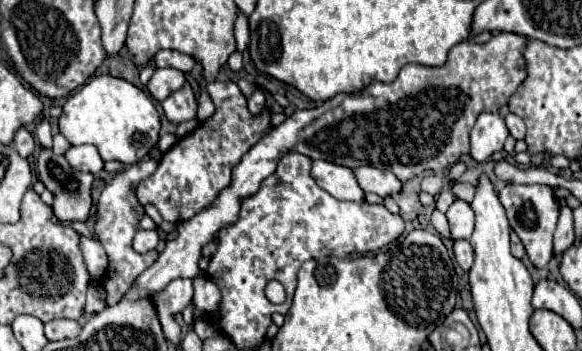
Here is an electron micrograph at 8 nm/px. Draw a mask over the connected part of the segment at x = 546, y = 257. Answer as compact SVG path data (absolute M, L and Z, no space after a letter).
M506 185L500 193L500 203L506 209L510 227L516 231L520 241L524 243L526 255L530 257L532 265L542 269L552 259L552 233L558 223L560 205L554 195L554 189L548 185Z

